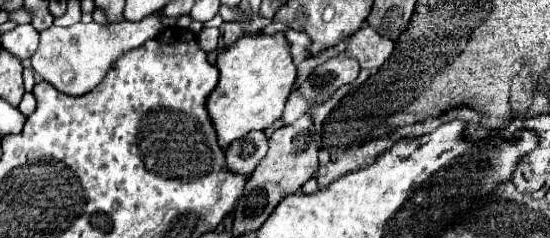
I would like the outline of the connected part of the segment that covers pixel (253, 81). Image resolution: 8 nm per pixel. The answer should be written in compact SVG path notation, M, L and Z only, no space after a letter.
M282 33L276 35L244 35L230 49L218 57L220 79L214 91L208 95L206 109L214 131L218 135L218 145L226 149L232 141L244 137L252 129L264 131L276 119L280 119L286 99L296 81L296 65L288 57L288 43Z

